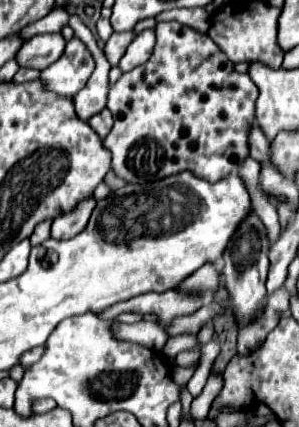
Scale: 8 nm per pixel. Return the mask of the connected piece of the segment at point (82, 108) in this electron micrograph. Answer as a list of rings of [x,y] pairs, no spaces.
[[[102,49],[92,51],[92,55],[96,59],[96,71],[88,79],[88,85],[80,93],[76,93],[76,97],[74,97],[76,113],[82,121],[88,121],[94,113],[100,113],[106,107],[106,99],[108,99],[110,63],[108,63]]]

